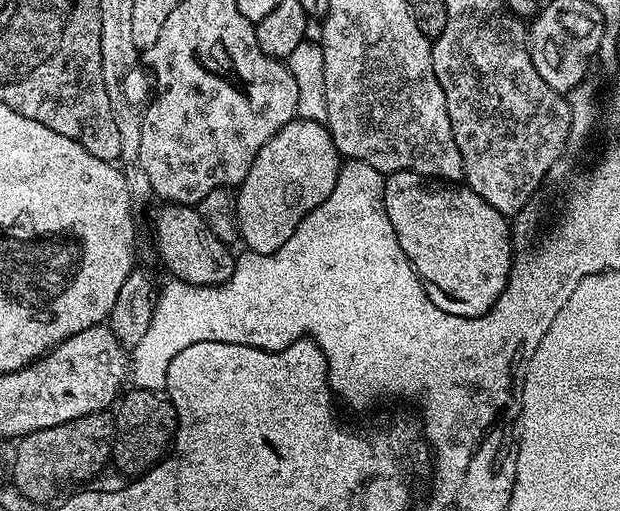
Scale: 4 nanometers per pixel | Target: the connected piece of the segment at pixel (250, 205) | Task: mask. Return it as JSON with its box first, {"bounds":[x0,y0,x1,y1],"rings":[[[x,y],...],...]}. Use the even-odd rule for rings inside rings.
{"bounds":[236,117,343,255],"rings":[[[294,117],[255,157],[247,177],[241,186],[236,188],[237,229],[240,242],[245,242],[254,255],[274,255],[295,233],[297,226],[313,211],[316,211],[327,197],[331,197],[331,189],[335,189],[337,178],[341,172],[343,159],[336,145],[333,144],[333,135],[324,122],[315,119]]]}

